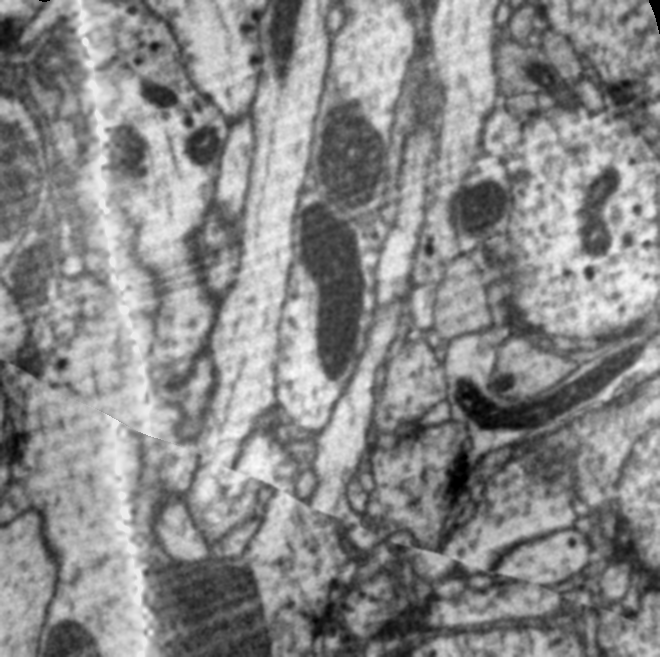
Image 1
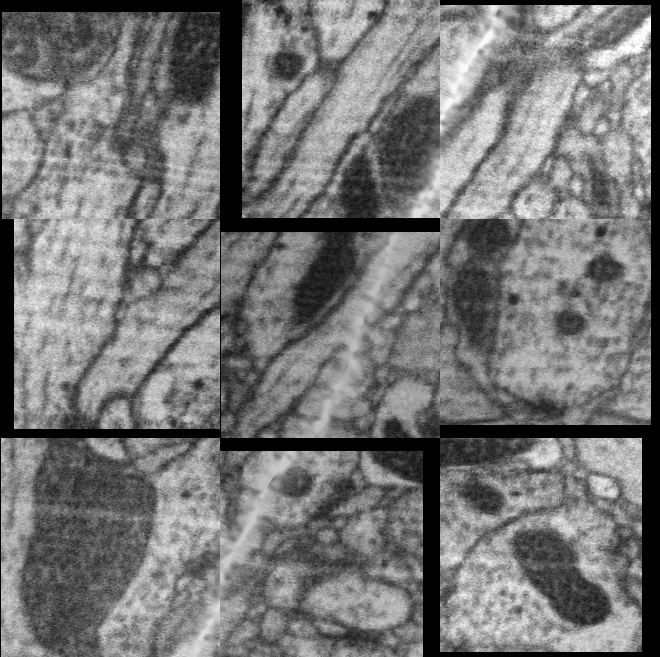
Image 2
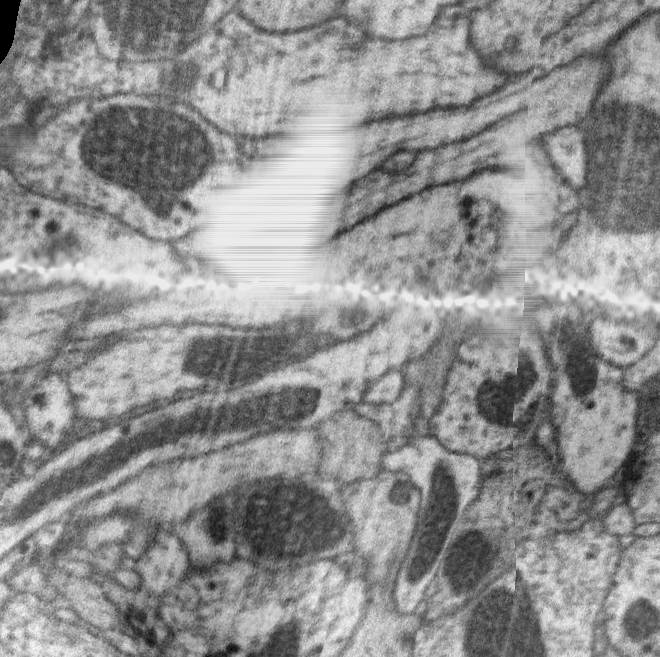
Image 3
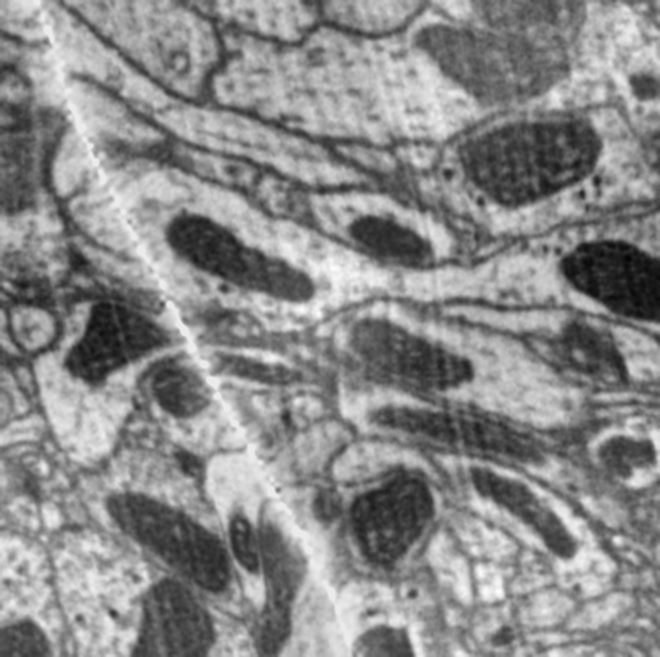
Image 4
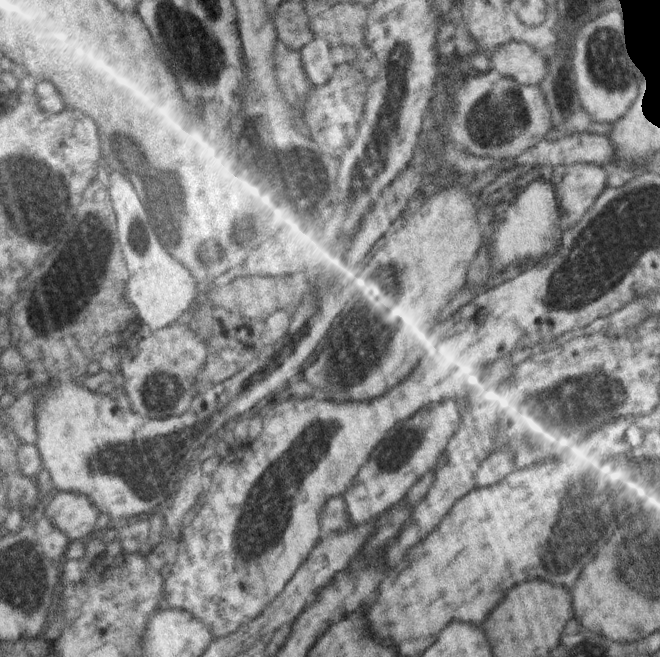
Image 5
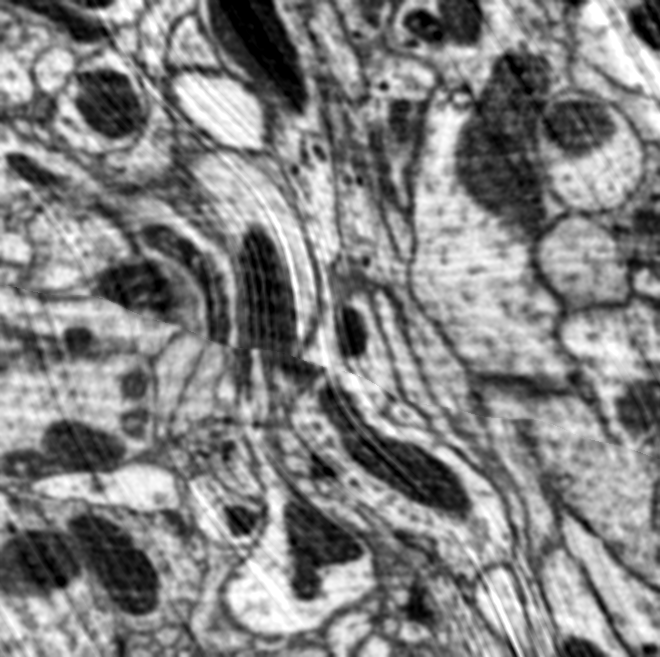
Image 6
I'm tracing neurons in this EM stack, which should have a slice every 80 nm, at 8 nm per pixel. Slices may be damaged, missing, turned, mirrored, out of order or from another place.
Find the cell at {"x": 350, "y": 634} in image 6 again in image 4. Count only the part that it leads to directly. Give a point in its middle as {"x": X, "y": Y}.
{"x": 32, "y": 326}

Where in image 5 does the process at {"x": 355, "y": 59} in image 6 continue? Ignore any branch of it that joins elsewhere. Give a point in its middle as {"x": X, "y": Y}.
{"x": 634, "y": 313}

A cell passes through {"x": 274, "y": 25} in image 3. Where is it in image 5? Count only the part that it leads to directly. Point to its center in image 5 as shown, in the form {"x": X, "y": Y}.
{"x": 534, "y": 612}

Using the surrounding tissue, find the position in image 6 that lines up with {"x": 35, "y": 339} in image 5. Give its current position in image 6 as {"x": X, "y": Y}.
{"x": 156, "y": 611}

